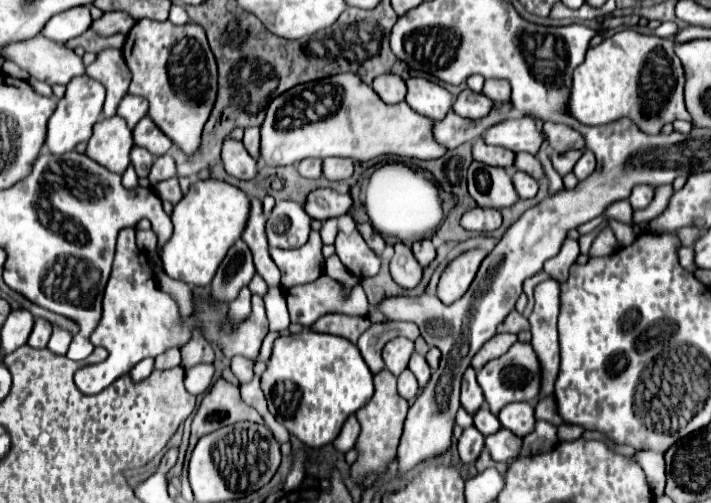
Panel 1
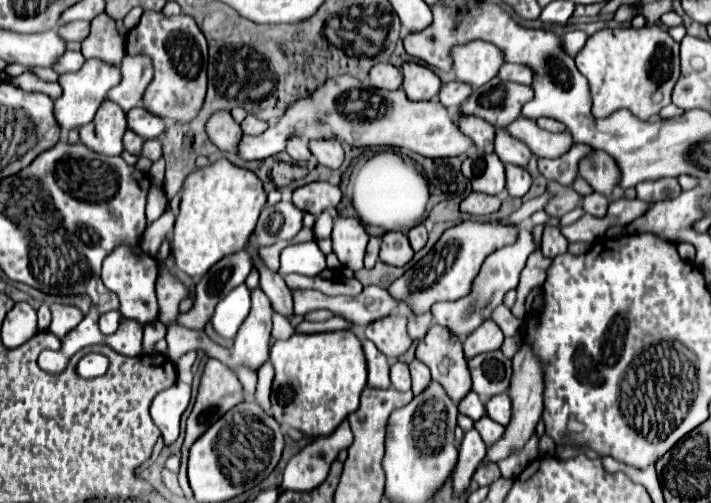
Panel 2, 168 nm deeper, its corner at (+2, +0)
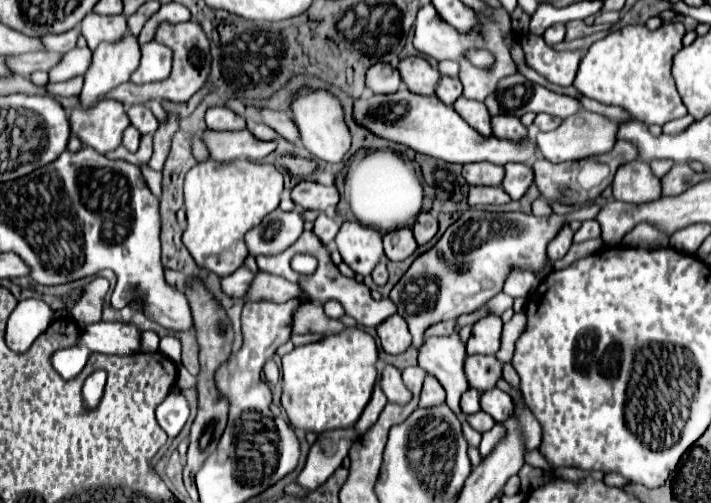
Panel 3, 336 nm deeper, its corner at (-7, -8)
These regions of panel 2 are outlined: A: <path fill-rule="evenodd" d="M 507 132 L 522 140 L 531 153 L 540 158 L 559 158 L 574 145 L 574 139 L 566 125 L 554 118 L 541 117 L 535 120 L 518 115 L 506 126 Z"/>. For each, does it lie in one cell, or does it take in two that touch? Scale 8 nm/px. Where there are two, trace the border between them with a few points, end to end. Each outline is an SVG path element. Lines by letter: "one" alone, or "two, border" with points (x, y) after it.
A: two, border (535, 121), (540, 127), (549, 131), (566, 130)

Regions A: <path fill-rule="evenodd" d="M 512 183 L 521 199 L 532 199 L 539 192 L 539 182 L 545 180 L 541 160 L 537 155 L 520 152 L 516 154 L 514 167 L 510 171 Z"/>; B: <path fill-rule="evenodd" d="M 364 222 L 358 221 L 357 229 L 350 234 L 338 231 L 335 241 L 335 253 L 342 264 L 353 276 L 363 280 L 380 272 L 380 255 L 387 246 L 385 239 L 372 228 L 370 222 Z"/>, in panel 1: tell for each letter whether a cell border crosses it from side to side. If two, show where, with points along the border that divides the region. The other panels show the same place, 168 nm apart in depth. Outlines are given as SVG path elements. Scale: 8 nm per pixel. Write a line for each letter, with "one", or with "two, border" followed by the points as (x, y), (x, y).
A: two, border (513, 169), (520, 169), (539, 181)
B: two, border (357, 229), (365, 242), (379, 255)

